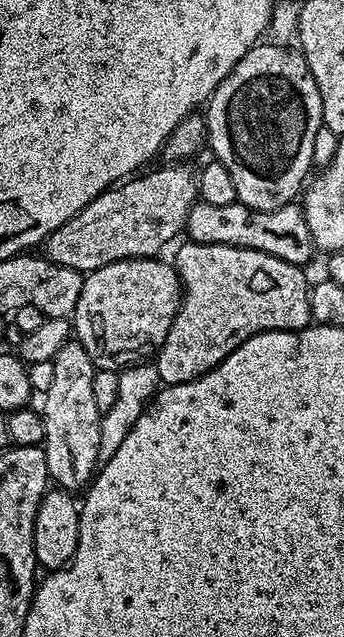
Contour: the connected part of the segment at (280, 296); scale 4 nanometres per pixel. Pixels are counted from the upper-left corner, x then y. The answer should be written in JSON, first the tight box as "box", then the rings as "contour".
{"box":[157,243,312,384],"contour":[[[184,243],[173,258],[173,266],[179,272],[179,282],[183,285],[183,302],[162,347],[157,351],[159,377],[164,384],[200,379],[215,370],[217,364],[225,361],[245,341],[249,341],[249,337],[263,331],[299,331],[302,327],[312,326],[311,287],[303,272],[306,270],[300,264],[281,261],[281,257],[248,247]]]}

